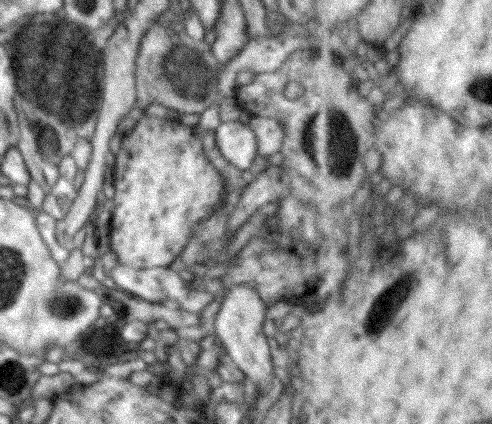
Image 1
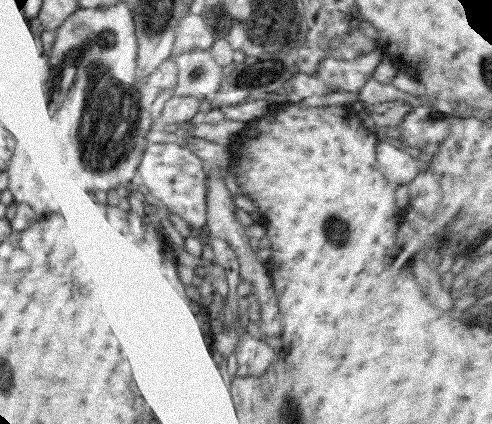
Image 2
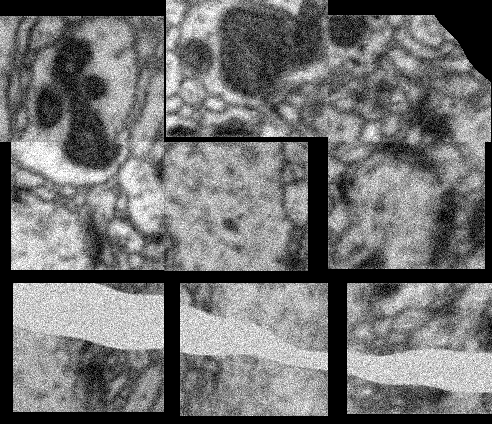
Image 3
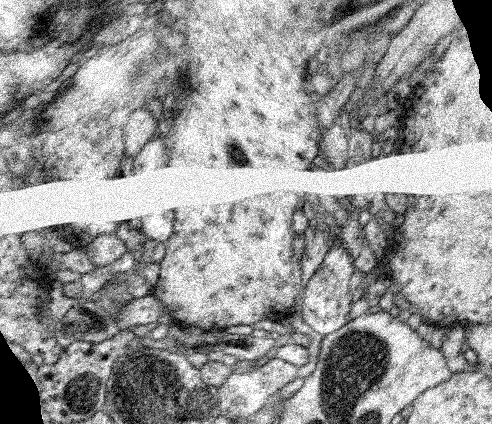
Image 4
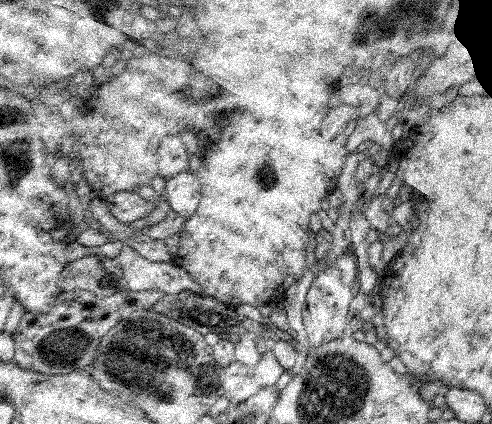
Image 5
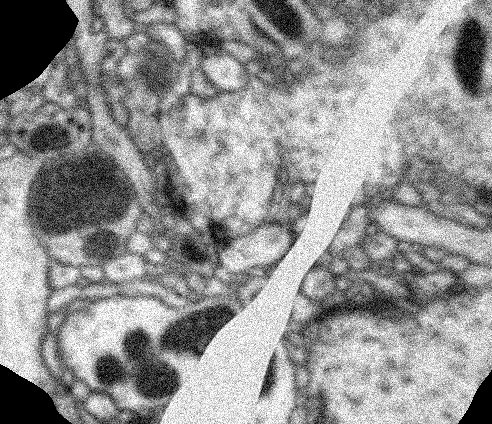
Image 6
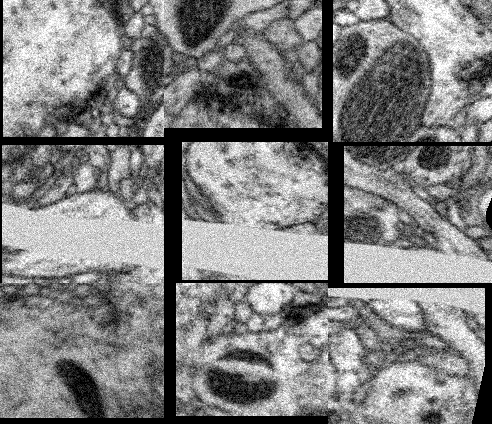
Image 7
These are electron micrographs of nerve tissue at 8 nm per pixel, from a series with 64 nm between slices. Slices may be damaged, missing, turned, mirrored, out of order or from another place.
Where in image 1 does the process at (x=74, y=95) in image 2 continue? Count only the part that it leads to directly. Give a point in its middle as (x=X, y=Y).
(x=3, y=275)

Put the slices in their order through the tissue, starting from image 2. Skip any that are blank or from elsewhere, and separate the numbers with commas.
2, 5, 4, 3, 6, 7, 1

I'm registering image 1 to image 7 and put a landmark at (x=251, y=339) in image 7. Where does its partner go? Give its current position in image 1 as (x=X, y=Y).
(x=291, y=142)

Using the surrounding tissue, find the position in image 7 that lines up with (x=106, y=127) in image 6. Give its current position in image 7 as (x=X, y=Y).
(x=396, y=190)

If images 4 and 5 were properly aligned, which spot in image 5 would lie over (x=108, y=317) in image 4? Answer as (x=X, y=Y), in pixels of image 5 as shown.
(x=120, y=275)

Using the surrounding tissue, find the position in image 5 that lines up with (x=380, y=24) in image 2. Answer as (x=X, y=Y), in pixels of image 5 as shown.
(x=59, y=271)

